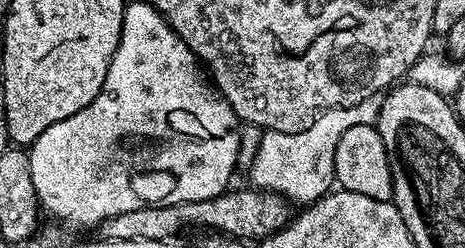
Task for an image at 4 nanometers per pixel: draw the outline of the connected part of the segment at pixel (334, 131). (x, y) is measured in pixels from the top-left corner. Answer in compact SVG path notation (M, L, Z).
M370 97L353 107L330 109L300 133L262 133L255 126L244 126L239 136L238 166L244 168L251 164L250 184L256 189L280 193L291 203L317 201L332 192L336 184L335 152L341 135L345 135L349 127L375 125L379 120L379 106L380 102Z

